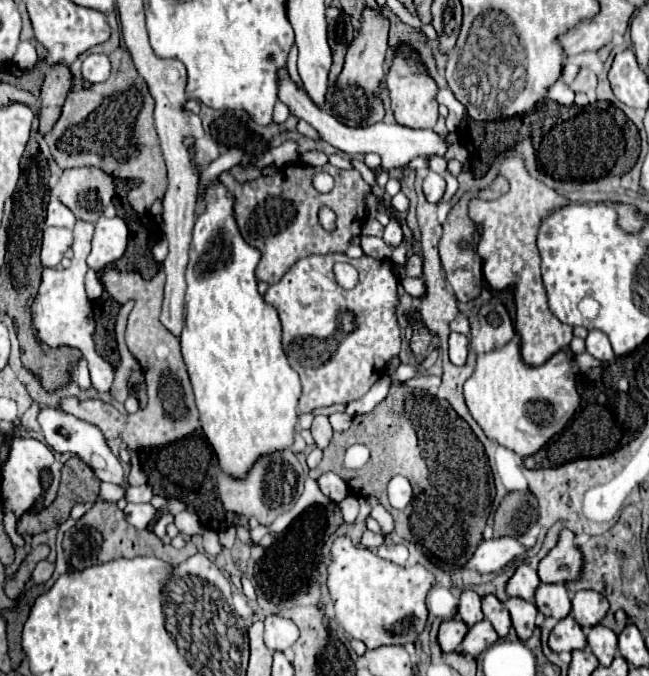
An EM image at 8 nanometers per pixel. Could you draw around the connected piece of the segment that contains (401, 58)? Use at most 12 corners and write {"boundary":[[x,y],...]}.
{"boundary":[[403,46],[385,76],[395,122],[433,128],[437,84]]}

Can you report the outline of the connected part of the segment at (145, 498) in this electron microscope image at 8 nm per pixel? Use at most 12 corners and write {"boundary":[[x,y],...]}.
{"boundary":[[147,484],[125,490],[127,502],[151,502]]}

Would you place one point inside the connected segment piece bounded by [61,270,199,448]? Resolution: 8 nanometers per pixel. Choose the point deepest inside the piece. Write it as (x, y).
(171, 414)

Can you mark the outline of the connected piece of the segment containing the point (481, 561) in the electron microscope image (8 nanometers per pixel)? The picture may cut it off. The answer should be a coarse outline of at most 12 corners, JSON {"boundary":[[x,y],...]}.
{"boundary":[[517,538],[483,540],[469,566],[499,572],[525,554]]}

